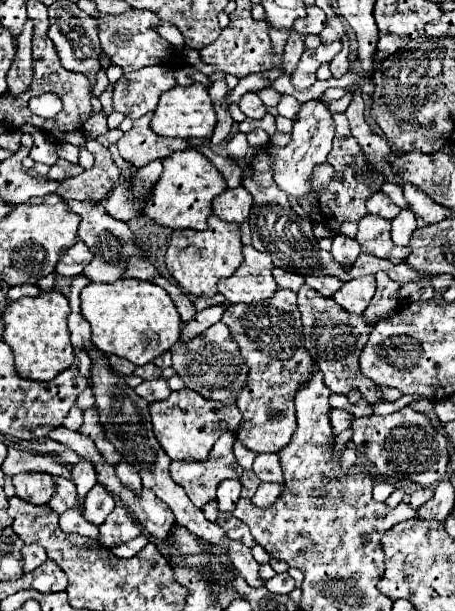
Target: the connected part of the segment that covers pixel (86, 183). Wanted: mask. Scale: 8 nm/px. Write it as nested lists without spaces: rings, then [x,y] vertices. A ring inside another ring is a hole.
[[[87,141],[85,149],[93,153],[95,165],[77,177],[61,181],[57,187],[57,193],[63,199],[103,201],[109,189],[113,189],[121,179],[121,169],[113,163],[111,153],[97,141]]]

